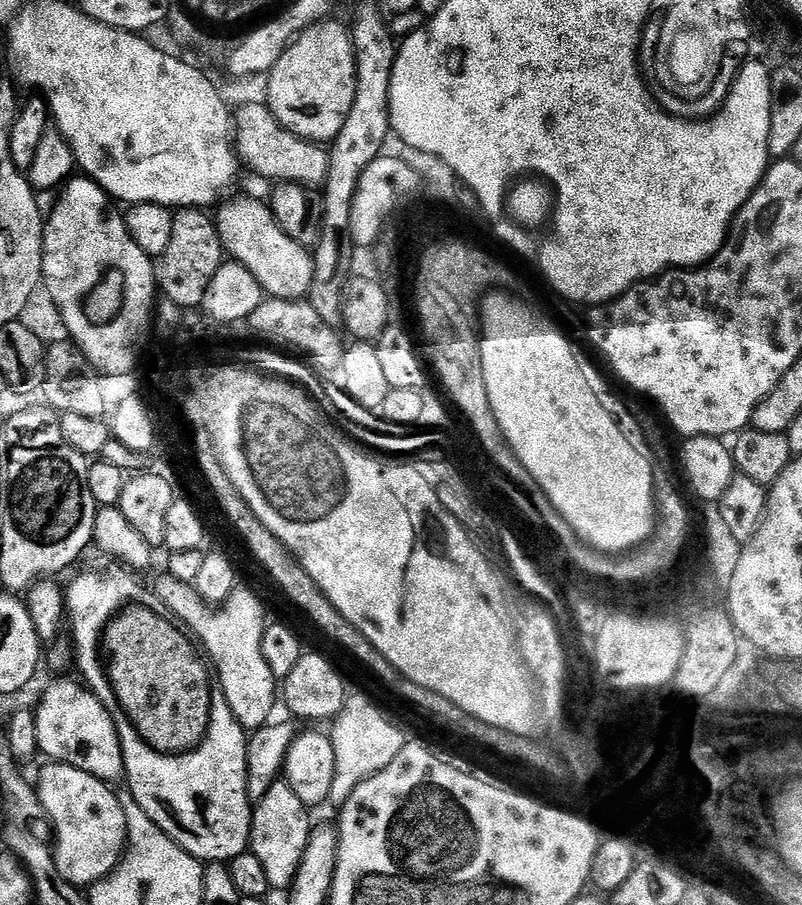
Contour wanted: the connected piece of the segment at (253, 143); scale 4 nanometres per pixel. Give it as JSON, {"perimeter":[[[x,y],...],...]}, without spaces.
{"perimeter":[[[267,103],[244,104],[240,109],[235,109],[234,139],[236,155],[247,171],[249,168],[271,182],[320,186],[328,178],[329,149],[323,143],[303,140],[301,136],[283,128],[268,109]]]}

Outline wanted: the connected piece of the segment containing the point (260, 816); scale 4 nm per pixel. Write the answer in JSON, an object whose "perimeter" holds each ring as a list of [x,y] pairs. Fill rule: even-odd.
{"perimeter":[[[277,782],[270,786],[270,790],[266,790],[264,797],[255,805],[252,813],[250,852],[262,862],[269,889],[291,889],[313,827],[310,809],[304,805],[302,798],[298,798],[298,794],[294,794],[294,790],[290,790],[287,782]]]}

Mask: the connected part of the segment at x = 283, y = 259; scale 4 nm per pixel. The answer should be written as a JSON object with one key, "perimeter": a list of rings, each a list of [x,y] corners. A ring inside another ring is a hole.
{"perimeter":[[[235,196],[225,199],[214,212],[216,229],[220,235],[220,241],[224,244],[225,253],[242,266],[246,266],[258,278],[269,297],[277,296],[283,300],[305,299],[312,290],[313,253],[305,245],[294,242],[294,238],[290,238],[290,234],[286,234],[282,230],[282,226],[278,226],[271,207],[265,201],[263,204],[262,201],[255,200],[252,196]]]}

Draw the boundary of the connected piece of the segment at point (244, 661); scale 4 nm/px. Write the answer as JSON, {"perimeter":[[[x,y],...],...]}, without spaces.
{"perimeter":[[[167,574],[161,576],[161,580],[154,584],[155,599],[199,641],[202,648],[204,643],[203,651],[218,683],[224,688],[234,718],[245,730],[265,727],[273,719],[276,700],[278,704],[278,681],[274,674],[270,674],[270,666],[266,666],[266,657],[262,654],[266,619],[259,598],[252,592],[236,590],[219,610],[213,610],[192,584]]]}

